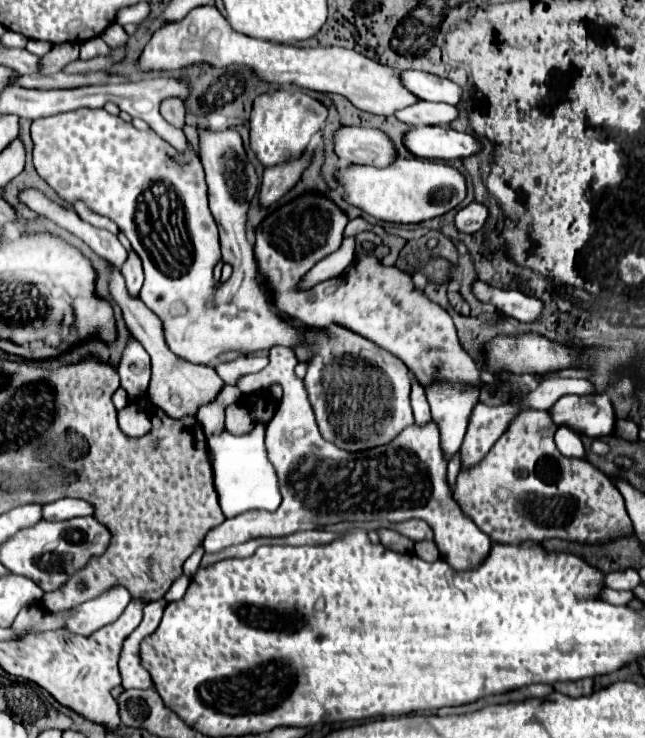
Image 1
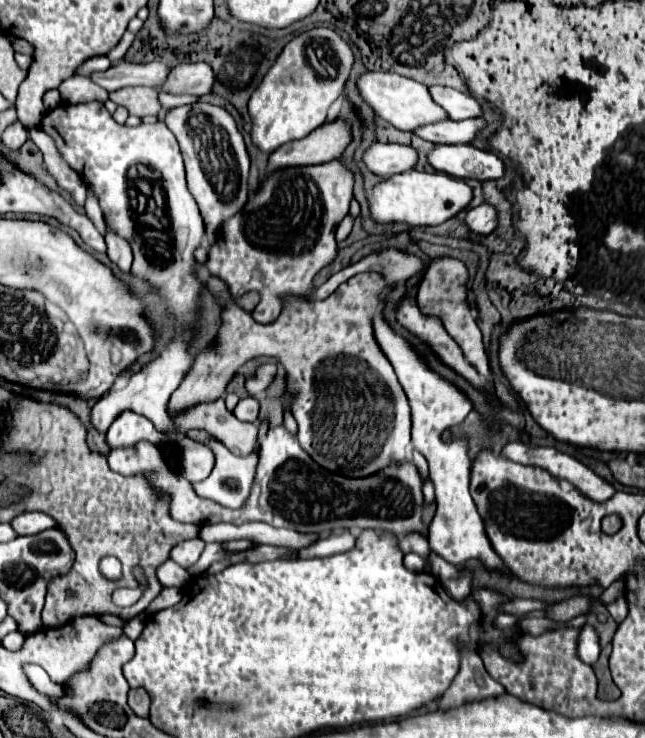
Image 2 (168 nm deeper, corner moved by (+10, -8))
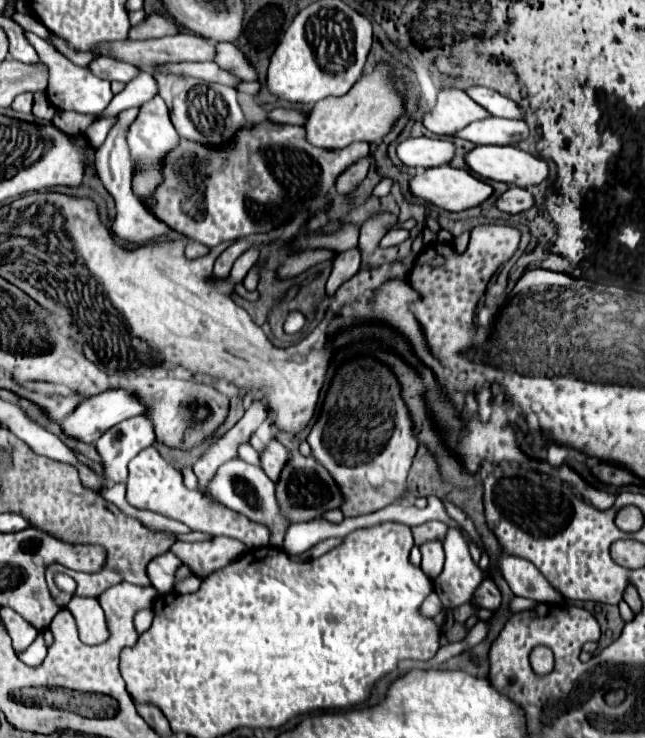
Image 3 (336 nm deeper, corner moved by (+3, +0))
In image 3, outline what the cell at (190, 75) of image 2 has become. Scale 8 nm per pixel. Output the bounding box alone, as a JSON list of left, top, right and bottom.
[215,42,257,80]

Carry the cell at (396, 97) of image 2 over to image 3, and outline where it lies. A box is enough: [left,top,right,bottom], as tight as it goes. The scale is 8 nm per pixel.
[423,86,489,134]

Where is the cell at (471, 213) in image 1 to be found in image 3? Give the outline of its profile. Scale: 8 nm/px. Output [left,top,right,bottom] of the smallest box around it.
[495,188,533,214]

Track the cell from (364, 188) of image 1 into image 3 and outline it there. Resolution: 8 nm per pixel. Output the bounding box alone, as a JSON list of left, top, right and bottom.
[409,166,493,212]

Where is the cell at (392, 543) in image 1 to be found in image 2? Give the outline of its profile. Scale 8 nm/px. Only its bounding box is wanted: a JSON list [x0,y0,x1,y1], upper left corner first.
[400,534,432,574]

